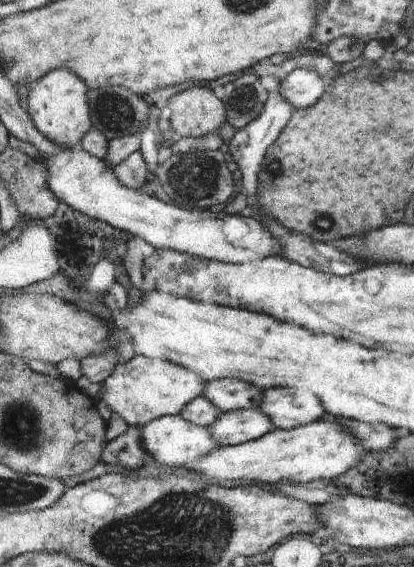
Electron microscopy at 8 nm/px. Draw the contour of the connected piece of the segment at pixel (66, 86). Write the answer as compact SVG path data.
M53 70L48 73L40 82L32 87L29 95L28 110L35 120L36 126L59 148L73 148L78 147L83 141L85 135L92 127L91 111L89 111L89 104L87 101L88 84L80 78L77 74L68 70Z

